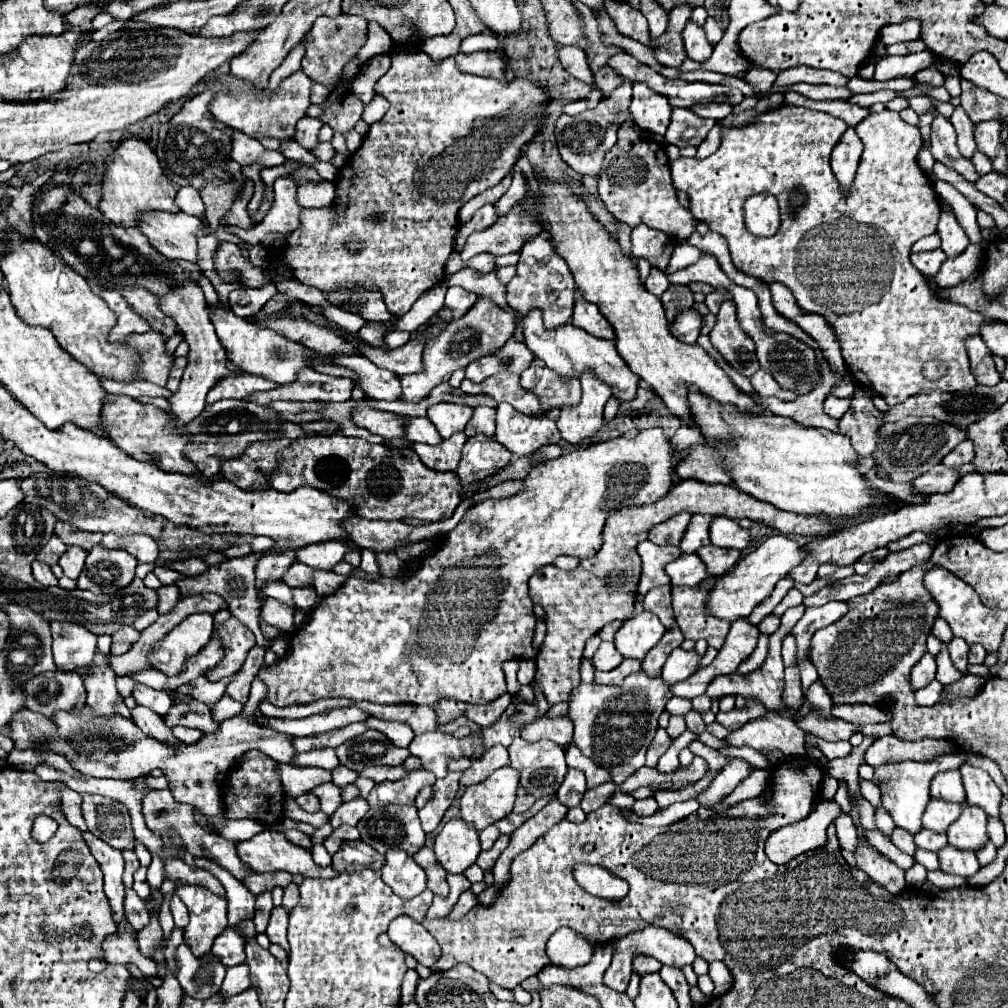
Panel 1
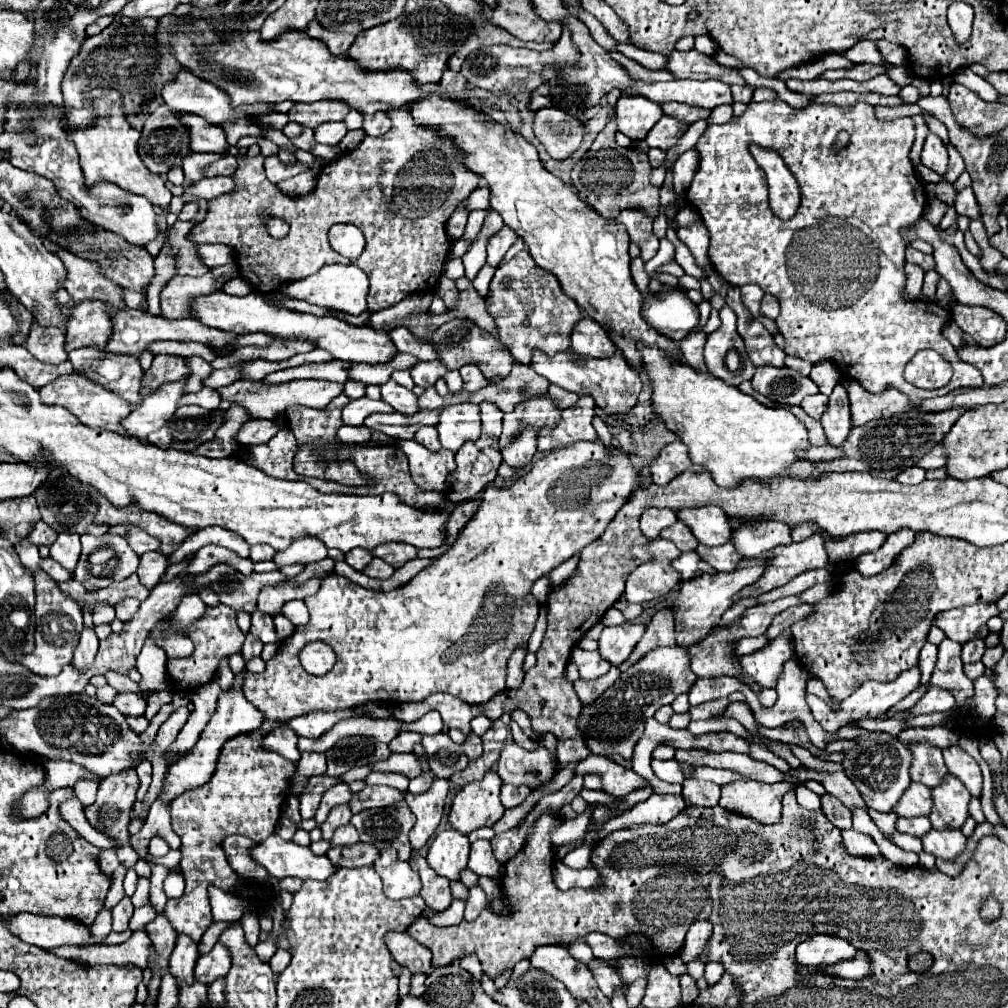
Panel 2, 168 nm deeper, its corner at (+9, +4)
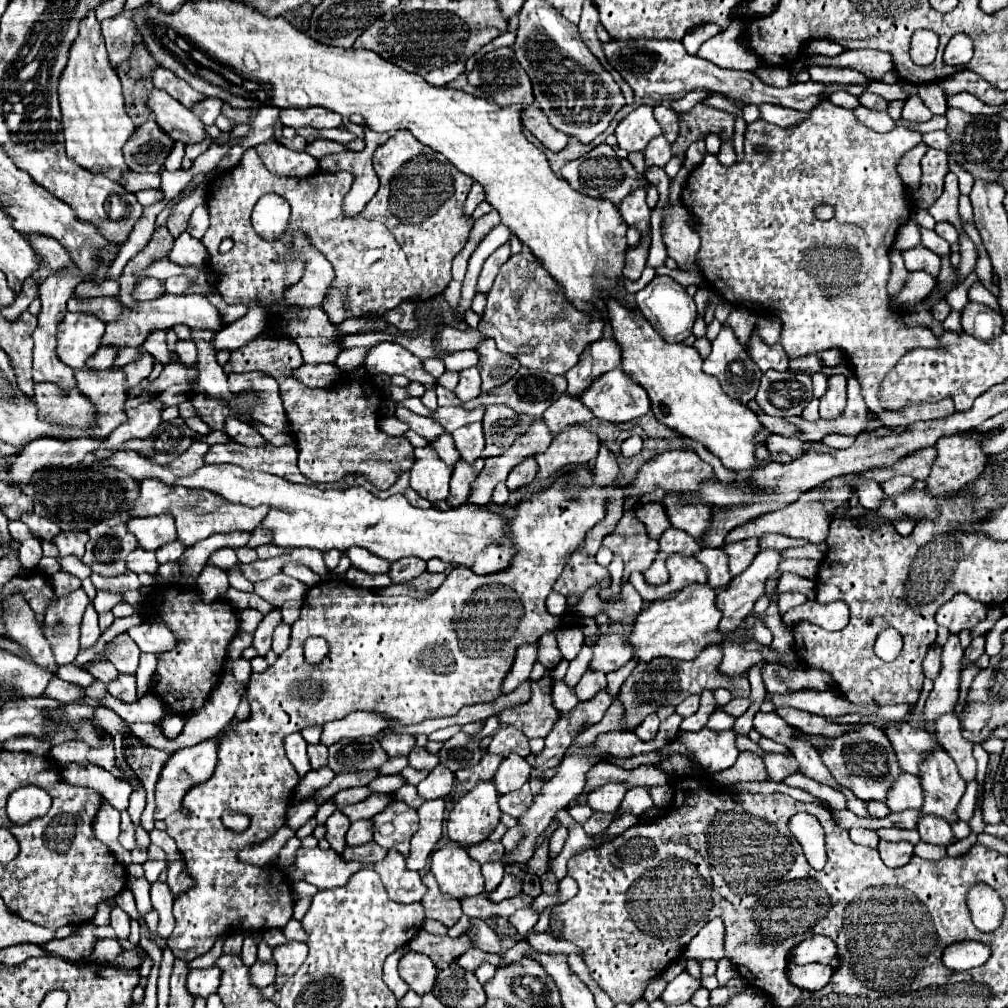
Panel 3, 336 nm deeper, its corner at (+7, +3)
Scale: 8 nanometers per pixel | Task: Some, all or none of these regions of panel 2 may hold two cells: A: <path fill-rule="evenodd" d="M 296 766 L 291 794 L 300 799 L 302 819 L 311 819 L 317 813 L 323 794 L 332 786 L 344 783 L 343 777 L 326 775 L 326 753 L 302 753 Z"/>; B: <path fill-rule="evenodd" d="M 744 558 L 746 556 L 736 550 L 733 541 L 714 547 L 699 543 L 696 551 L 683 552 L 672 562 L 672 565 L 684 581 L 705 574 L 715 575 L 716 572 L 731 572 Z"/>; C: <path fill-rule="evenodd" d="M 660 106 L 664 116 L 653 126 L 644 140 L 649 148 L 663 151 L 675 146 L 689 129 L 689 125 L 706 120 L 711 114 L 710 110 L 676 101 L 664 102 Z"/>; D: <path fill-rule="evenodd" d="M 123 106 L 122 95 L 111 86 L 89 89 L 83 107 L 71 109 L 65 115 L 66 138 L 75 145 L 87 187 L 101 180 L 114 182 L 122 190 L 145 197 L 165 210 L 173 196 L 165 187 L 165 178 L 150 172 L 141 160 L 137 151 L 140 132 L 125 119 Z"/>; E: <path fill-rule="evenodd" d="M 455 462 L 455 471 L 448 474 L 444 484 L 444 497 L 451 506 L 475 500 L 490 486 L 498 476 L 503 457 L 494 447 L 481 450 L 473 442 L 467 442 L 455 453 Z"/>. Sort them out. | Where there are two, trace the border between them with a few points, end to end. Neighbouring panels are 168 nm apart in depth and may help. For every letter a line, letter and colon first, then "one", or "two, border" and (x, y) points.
A: two, border (325, 774), (314, 775), (305, 784), (300, 798)
B: two, border (696, 551), (706, 561), (716, 571)
C: two, border (664, 115), (676, 117), (689, 124)
D: one
E: one

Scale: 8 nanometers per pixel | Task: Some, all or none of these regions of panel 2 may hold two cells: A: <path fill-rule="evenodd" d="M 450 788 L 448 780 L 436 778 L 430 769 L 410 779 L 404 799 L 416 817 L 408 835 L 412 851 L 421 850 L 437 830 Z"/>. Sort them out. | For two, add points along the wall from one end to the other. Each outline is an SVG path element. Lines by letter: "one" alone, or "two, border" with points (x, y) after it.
A: two, border (436, 778), (430, 787), (423, 792), (411, 795), (407, 792)

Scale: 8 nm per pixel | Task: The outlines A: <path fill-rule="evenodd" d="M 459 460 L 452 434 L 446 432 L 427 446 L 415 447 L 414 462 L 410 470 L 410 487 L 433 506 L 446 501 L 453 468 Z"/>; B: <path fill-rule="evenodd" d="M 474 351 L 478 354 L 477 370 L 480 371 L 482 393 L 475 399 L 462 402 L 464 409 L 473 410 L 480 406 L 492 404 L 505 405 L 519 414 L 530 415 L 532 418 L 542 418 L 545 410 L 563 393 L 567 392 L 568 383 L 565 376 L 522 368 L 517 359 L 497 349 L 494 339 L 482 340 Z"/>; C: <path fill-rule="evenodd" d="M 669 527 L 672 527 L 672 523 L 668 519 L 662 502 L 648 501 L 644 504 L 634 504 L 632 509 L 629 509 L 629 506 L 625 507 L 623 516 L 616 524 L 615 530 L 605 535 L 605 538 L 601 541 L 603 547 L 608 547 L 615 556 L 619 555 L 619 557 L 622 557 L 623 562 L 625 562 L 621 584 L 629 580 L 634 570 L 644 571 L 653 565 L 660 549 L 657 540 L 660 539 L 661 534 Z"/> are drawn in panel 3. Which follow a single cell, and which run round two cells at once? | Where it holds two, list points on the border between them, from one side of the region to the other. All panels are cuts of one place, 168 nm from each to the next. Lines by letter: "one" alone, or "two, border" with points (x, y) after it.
A: two, border (428, 444), (447, 464), (453, 466)
B: two, border (521, 368), (494, 389), (482, 392)
C: two, border (638, 505), (636, 516), (644, 525), (646, 533), (656, 541)

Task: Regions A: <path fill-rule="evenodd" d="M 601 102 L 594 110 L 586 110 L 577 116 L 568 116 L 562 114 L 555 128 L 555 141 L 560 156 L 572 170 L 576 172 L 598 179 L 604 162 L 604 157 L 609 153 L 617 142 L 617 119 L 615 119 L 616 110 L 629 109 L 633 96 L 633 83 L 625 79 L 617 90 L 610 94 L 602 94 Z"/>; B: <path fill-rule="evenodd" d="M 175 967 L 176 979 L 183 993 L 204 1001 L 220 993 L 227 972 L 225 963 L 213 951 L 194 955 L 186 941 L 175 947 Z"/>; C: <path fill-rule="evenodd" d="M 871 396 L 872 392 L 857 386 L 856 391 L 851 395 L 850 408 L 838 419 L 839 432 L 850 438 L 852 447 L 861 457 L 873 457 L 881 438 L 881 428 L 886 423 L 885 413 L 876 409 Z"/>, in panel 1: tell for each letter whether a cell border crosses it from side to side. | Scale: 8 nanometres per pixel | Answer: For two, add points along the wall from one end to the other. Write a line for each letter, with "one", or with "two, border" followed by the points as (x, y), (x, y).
A: one
B: one
C: one

